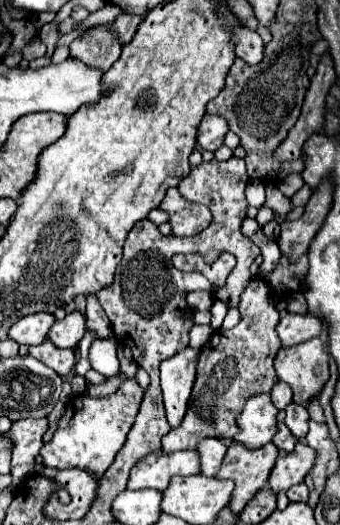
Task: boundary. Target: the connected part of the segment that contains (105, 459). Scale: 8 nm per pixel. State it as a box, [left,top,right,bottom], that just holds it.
[41,379,143,477]

